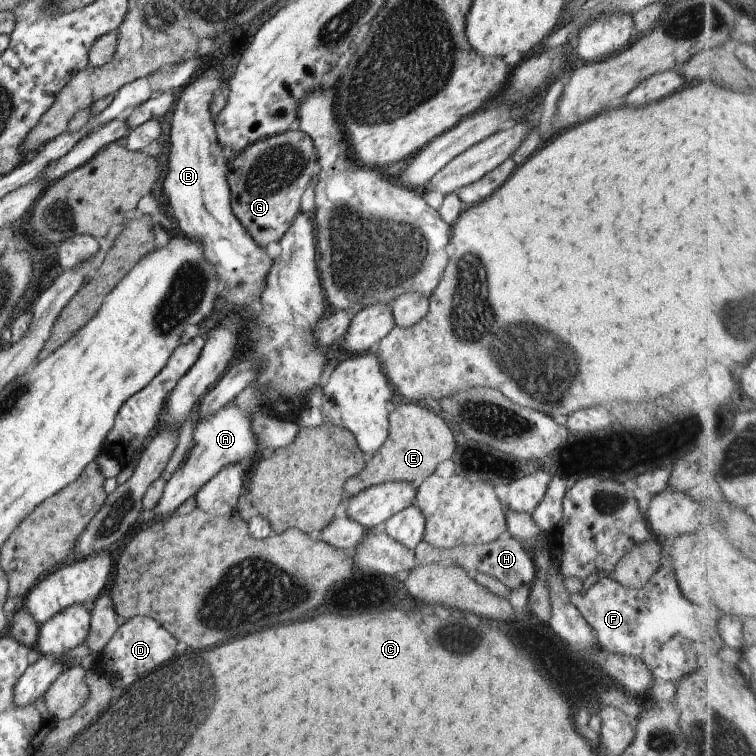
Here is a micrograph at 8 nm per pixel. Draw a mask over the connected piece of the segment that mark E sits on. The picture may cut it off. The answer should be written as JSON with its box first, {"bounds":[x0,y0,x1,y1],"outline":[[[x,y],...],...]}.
{"bounds":[369,403,455,486],"outline":[[[399,403],[388,416],[388,433],[377,450],[375,468],[369,466],[371,482],[405,481],[419,486],[427,476],[433,474],[437,464],[451,458],[455,444],[453,434],[445,425],[446,421],[433,410],[417,403]]]}

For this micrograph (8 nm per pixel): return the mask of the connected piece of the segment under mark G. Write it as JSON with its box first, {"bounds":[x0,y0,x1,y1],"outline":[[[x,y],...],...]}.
{"bounds":[227,130,319,246],"outline":[[[285,130],[273,136],[259,139],[243,148],[239,154],[230,155],[227,161],[227,184],[231,214],[243,226],[243,230],[259,246],[279,240],[287,228],[293,224],[295,214],[299,212],[299,198],[305,188],[311,184],[313,176],[319,174],[319,163],[311,138],[300,130]]]}

